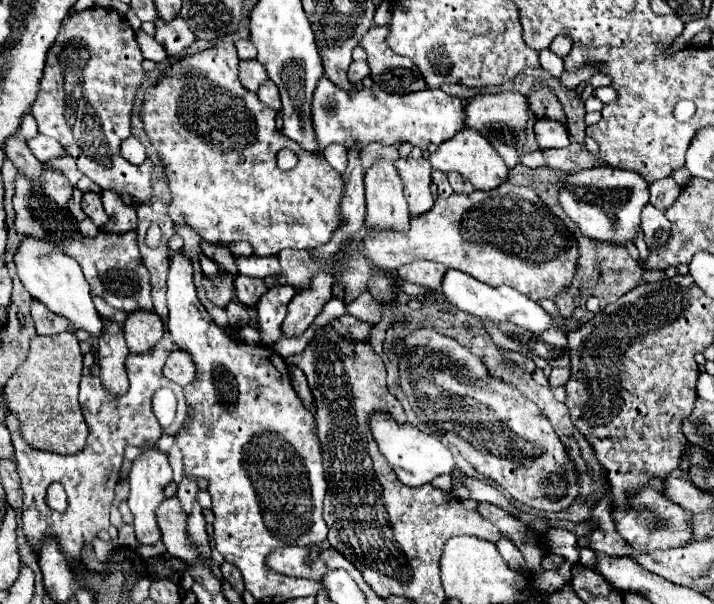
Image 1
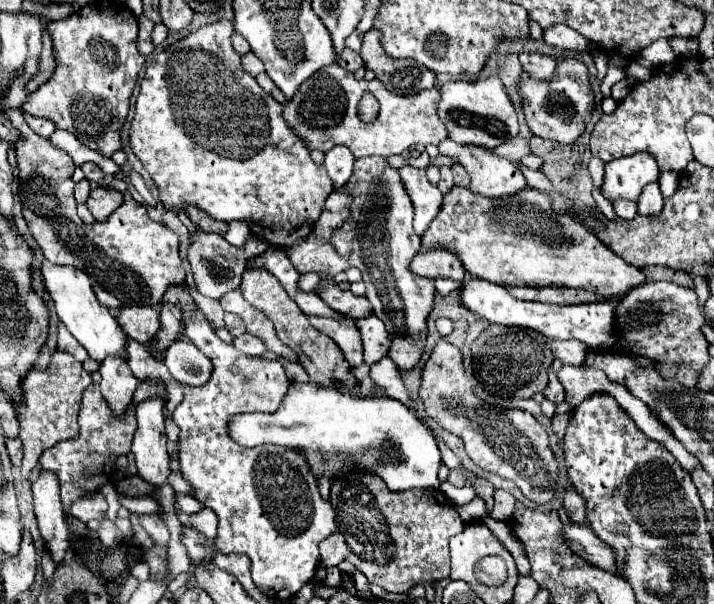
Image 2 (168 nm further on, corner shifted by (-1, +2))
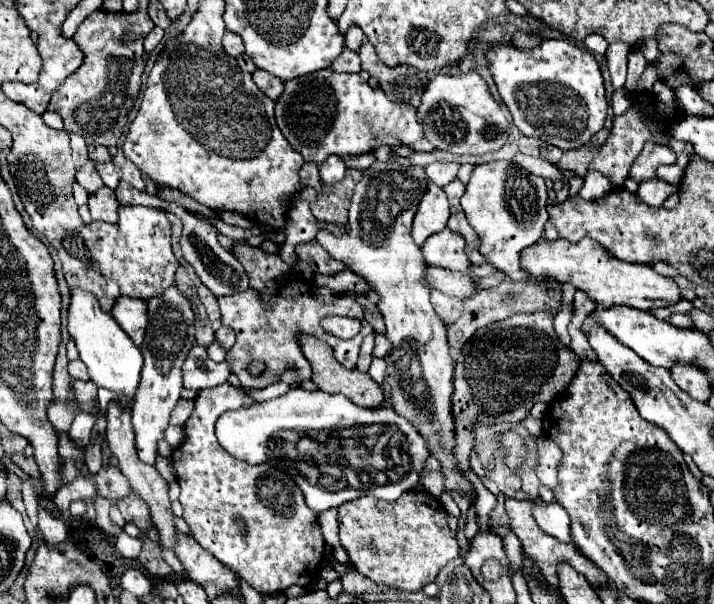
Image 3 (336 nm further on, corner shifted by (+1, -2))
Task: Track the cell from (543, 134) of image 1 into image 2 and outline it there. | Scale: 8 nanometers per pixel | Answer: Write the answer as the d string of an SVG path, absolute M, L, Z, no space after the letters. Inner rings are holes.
M577 60L557 62L555 78L551 78L551 82L535 82L535 78L527 78L527 74L523 74L519 94L523 98L523 114L531 132L559 144L573 144L585 130L593 112L595 96L589 86L587 68Z

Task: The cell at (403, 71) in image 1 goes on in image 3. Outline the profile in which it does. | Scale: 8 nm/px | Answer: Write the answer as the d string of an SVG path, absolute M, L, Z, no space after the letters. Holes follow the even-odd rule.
M369 42L361 44L359 56L361 56L361 68L379 80L381 90L387 94L391 102L419 106L421 94L425 92L425 82L429 82L427 72L419 72L417 68L411 66L403 66L403 68L385 66L377 58L373 44Z

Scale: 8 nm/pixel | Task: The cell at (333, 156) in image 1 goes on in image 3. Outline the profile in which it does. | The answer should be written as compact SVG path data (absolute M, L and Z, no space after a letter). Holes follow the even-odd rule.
M329 156L329 158L319 166L321 180L323 180L325 184L329 184L329 186L341 182L341 178L345 178L345 170L347 170L347 166L345 166L343 158L339 158L339 156Z

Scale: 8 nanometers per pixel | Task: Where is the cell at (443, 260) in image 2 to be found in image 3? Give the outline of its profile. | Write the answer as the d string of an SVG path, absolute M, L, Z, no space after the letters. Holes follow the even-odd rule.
M449 228L435 232L423 244L423 256L427 264L441 266L447 270L469 270L469 258L465 254L465 238Z

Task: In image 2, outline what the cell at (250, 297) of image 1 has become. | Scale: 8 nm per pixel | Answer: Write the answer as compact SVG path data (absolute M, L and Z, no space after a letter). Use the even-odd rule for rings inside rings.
M245 270L243 282L241 282L241 294L251 306L255 306L263 314L267 314L267 318L273 322L273 326L277 330L279 340L297 352L299 364L307 370L307 374L313 382L319 382L323 386L331 386L331 378L337 378L345 384L355 382L355 378L351 378L351 374L349 374L349 366L347 366L339 346L335 346L335 342L331 338L323 336L323 332L315 330L311 326L309 318L289 298L289 294L283 290L283 286L279 286L279 280L273 274L267 274L267 270Z

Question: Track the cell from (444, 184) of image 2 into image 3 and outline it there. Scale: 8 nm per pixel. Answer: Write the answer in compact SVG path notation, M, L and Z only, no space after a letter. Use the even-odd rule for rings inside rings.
M433 162L427 166L427 174L437 186L449 184L449 180L457 176L457 170L459 170L457 162Z

